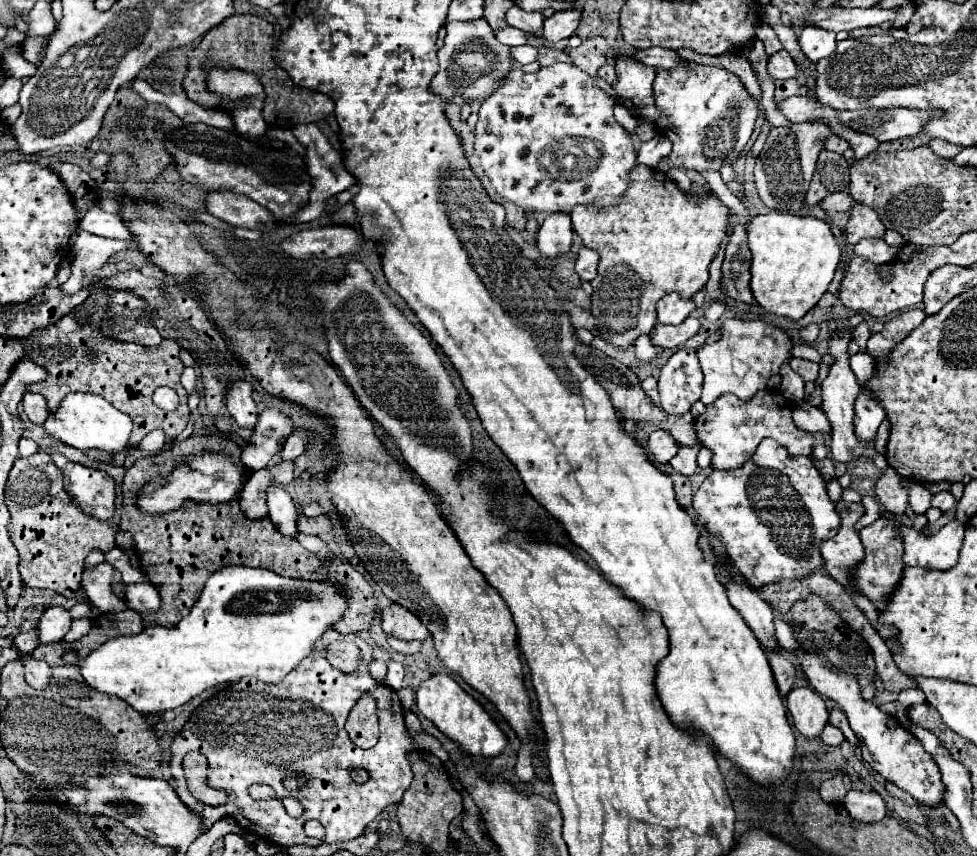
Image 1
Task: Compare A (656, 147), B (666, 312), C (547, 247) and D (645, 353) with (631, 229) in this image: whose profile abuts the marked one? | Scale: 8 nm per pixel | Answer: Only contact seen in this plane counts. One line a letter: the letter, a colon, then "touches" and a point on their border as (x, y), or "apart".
A: touches (646, 165)
B: touches (668, 294)
C: touches (571, 224)
D: touches (638, 336)

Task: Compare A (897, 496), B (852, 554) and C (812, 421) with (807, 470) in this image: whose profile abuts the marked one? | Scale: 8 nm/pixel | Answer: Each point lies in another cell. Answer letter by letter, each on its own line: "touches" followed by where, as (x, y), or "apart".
A: apart
B: touches (831, 537)
C: apart

